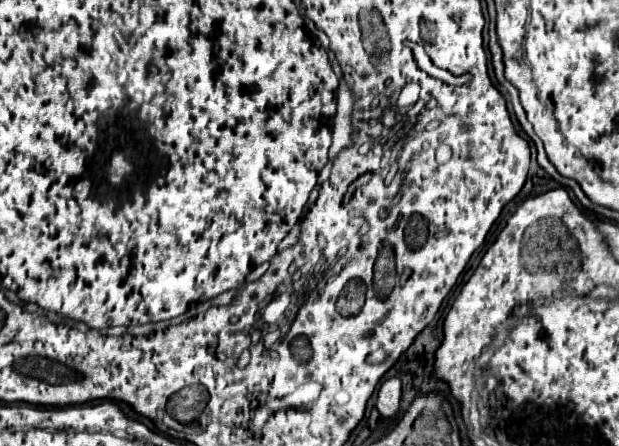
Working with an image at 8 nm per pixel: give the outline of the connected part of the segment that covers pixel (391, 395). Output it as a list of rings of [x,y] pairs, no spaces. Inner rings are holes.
[[[388,378],[378,390],[376,398],[376,410],[382,418],[392,418],[400,408],[400,380]]]

